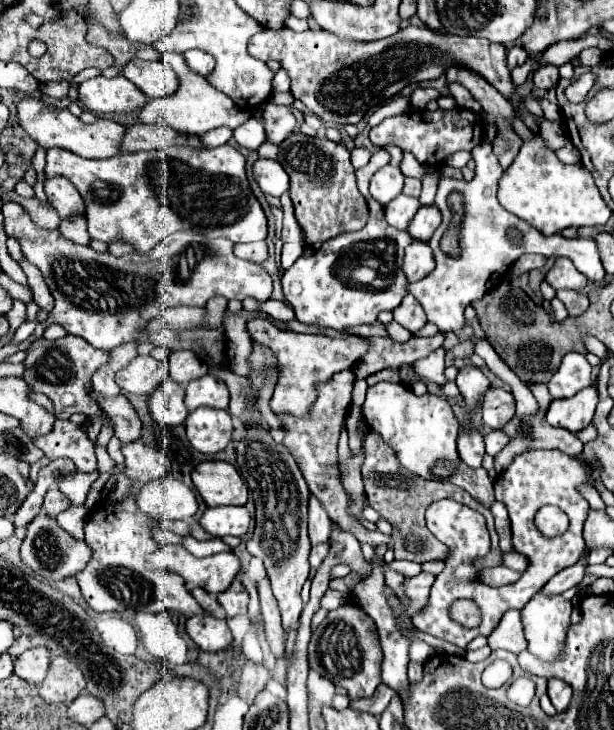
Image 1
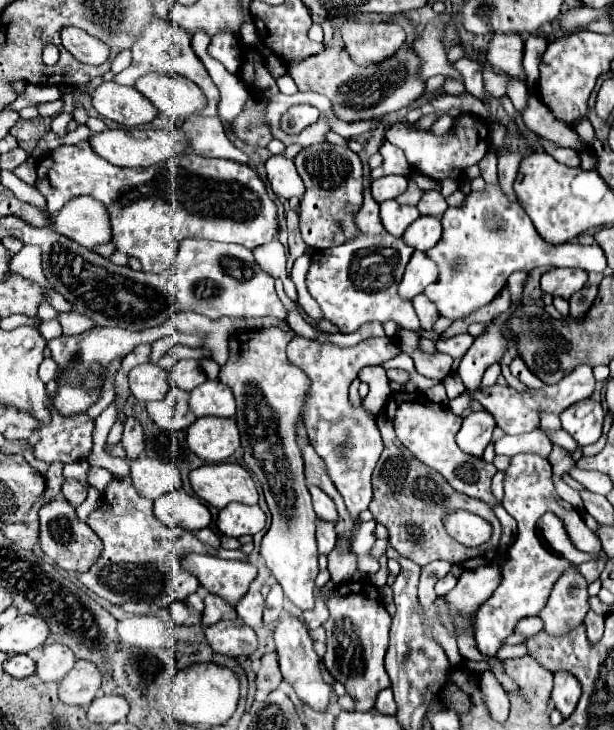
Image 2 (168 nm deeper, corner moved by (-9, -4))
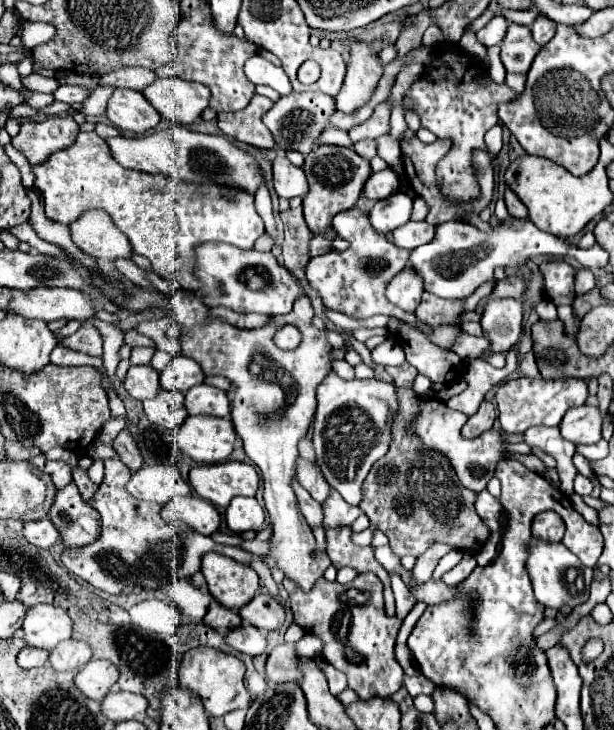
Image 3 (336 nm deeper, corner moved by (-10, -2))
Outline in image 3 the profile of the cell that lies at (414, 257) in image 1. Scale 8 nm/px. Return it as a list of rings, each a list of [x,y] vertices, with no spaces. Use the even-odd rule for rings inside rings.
[[[408,265],[402,273],[398,273],[390,281],[390,285],[386,289],[386,299],[390,303],[394,303],[396,307],[414,313],[416,307],[418,307],[418,301],[420,301],[422,293],[424,293],[422,277]]]

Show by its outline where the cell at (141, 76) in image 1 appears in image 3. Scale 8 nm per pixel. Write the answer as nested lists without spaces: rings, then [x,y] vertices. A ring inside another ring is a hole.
[[[178,77],[156,79],[144,89],[144,97],[150,105],[176,125],[192,125],[200,113],[208,107],[210,91],[192,81]]]

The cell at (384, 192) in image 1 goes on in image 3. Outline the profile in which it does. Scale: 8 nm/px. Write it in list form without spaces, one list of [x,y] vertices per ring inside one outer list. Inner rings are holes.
[[[384,169],[380,173],[372,173],[364,185],[364,195],[372,201],[386,199],[398,191],[398,175],[392,169]]]

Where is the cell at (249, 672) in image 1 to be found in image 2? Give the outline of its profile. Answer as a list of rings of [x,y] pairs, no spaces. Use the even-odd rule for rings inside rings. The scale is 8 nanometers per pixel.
[[[267,653],[267,655],[261,657],[261,663],[259,663],[259,669],[257,669],[257,677],[255,677],[257,691],[271,693],[279,683],[281,683],[281,671],[279,671],[279,665],[277,665],[277,655]]]

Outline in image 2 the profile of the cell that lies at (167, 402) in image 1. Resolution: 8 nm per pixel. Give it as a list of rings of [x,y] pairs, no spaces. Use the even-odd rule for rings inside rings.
[[[171,387],[163,399],[147,403],[147,413],[163,429],[169,429],[169,431],[187,429],[197,419],[189,411],[187,399],[189,399],[189,393],[177,387]]]

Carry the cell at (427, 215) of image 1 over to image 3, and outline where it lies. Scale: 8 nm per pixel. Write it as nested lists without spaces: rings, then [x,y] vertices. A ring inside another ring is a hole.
[[[408,221],[392,233],[392,243],[402,249],[416,249],[418,245],[430,243],[434,239],[434,225],[426,221]]]

